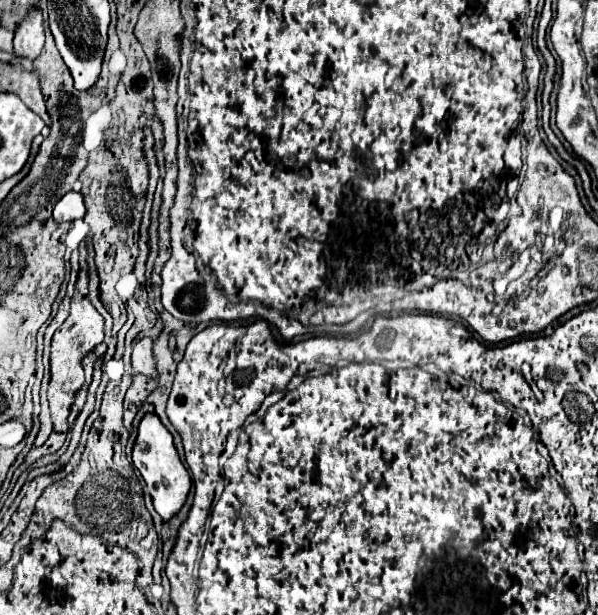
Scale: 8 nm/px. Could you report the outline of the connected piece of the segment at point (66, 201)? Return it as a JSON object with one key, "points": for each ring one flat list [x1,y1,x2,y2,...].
{"points":[[66,193,56,205,54,205,54,221,62,223,62,221,74,221,74,219,82,219,86,213,84,207,84,199,80,193]]}

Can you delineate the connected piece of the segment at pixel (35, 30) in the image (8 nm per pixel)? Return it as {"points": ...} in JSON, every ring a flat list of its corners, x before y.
{"points":[[38,5,26,13,26,17,16,25,14,31,14,53,20,61,34,61,44,45,42,11]]}

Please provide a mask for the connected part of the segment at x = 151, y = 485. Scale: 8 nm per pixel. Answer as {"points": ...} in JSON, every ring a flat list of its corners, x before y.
{"points":[[146,415,140,423,138,439,136,439,136,445,132,451,132,463,146,481,146,489,152,497,156,513,164,521,170,521,186,503,192,483,190,483,188,471,184,469,184,465,176,453,176,447,172,443,172,435,168,433,168,429,160,423,160,419,156,415]]}

